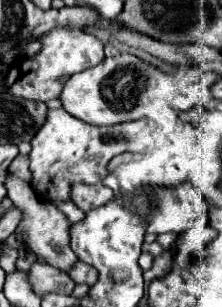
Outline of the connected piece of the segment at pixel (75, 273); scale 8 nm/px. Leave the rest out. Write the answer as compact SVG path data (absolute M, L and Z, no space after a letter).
M76 261L76 265L68 271L68 275L76 283L88 283L88 285L94 285L94 281L98 279L96 269L92 269L92 265L84 265L84 261Z

